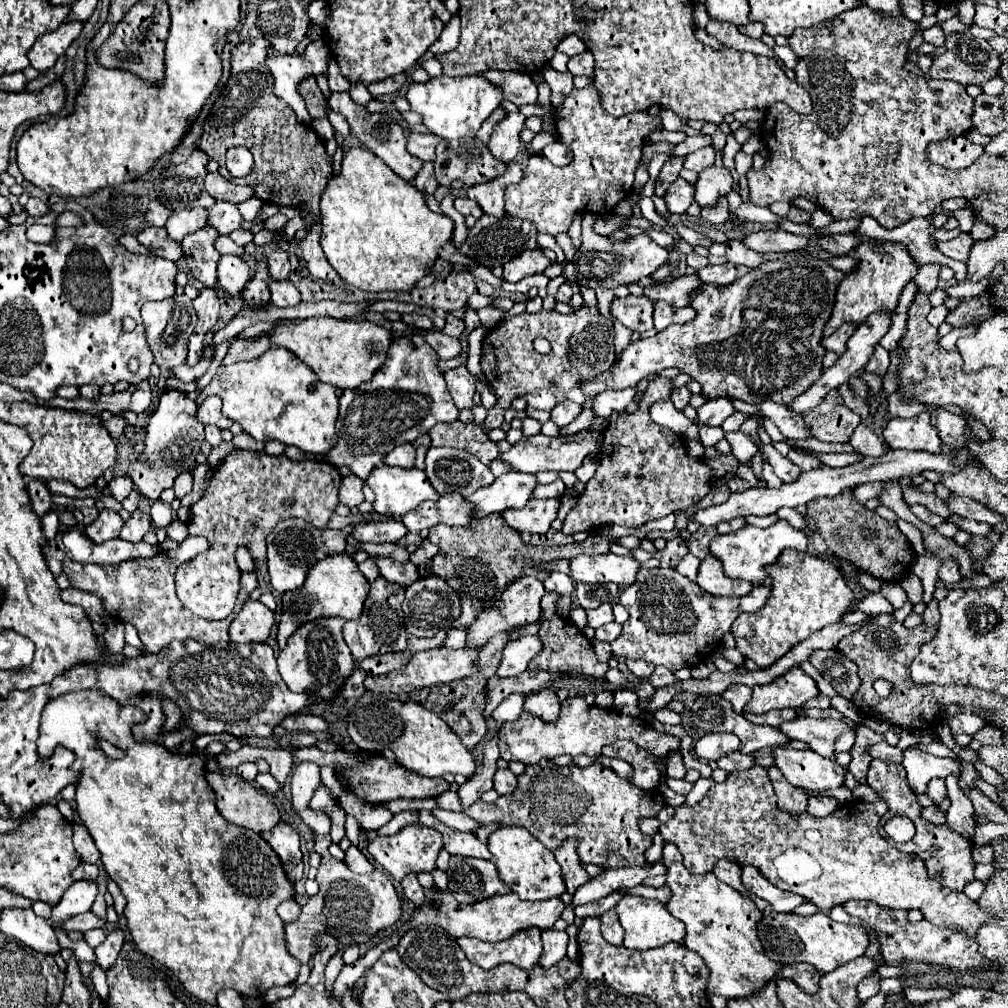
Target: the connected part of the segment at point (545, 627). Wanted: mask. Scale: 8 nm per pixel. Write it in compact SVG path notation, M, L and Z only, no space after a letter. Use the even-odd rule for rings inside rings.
M545 592L543 600L541 600L541 608L543 608L543 624L539 628L539 636L543 642L543 650L529 662L529 670L547 670L547 672L581 672L587 676L597 676L597 672L601 672L601 678L605 678L607 672L607 664L601 664L593 652L591 642L585 638L585 634L569 620L569 618L561 618L555 614L555 598L559 594L557 592Z

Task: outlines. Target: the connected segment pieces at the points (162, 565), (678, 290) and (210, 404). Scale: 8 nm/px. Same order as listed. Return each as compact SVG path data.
M188 536L175 550L179 553L178 558L167 557L167 551L145 560L127 560L125 564L113 564L113 566L97 566L97 564L83 564L75 560L63 560L63 572L67 574L69 582L77 590L93 592L101 598L103 608L113 620L119 622L131 622L139 638L145 646L145 652L159 652L161 648L169 646L171 640L185 642L187 638L193 638L201 644L219 644L229 642L229 624L237 616L243 607L243 602L249 599L249 594L259 587L257 574L254 572L242 572L240 577L240 591L231 616L219 622L209 622L201 616L195 616L189 612L175 594L175 572L177 563L188 561L189 553L197 556L200 552L207 551L209 543L202 536Z
M697 274L691 276L679 276L679 278L669 278L665 282L655 282L651 286L643 288L643 294L651 300L665 300L671 306L685 306L691 304L689 294L693 288L699 288L701 280Z
M209 396L207 400L203 400L203 404L197 410L197 420L203 424L219 426L219 428L231 428L233 426L233 420L229 420L221 414L221 398L219 396Z

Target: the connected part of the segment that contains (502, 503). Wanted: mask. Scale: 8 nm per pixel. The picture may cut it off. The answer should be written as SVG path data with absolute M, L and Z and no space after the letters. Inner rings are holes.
M507 472L505 476L495 478L493 484L479 488L467 500L475 504L477 516L487 516L493 512L503 512L507 508L523 508L537 488L537 478L533 474Z

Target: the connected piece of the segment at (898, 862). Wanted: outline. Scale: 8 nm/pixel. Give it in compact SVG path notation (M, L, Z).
M755 764L745 772L731 772L729 778L721 784L713 784L709 794L699 804L677 806L673 818L661 824L659 832L667 842L675 844L681 850L683 864L687 872L693 876L703 876L707 872L713 872L717 860L725 858L739 866L753 864L773 886L785 892L801 894L805 900L813 902L823 912L827 912L835 904L845 904L851 898L871 900L885 908L905 908L905 910L919 908L925 920L937 926L951 926L961 932L967 932L969 936L975 936L979 924L989 920L991 914L979 910L977 902L969 900L963 892L949 890L929 880L925 860L913 854L905 854L897 848L891 848L887 840L879 834L879 822L887 810L889 806L883 800L879 802L851 800L841 804L837 812L825 818L809 816L809 812L801 812L801 816L789 816L789 812L781 812L781 808L777 808L777 796L769 784L767 770Z

